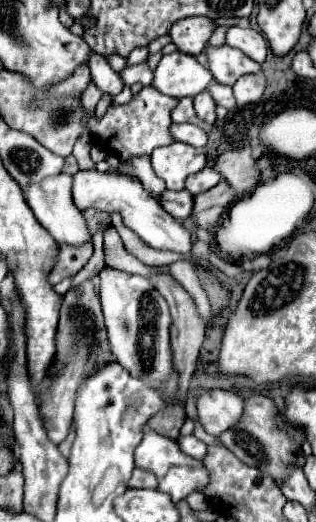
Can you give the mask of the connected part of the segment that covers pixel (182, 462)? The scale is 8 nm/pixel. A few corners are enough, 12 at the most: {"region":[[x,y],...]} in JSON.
{"region":[[145,428],[135,466],[151,470],[173,502],[209,484],[201,460]]}

